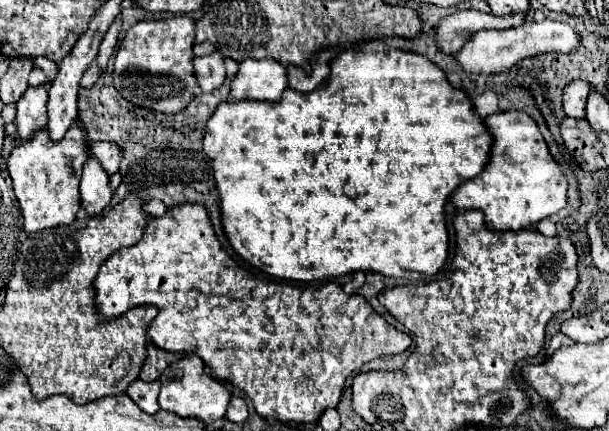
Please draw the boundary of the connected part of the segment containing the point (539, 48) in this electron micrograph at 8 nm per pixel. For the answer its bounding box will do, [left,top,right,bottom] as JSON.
[456,19,580,73]

